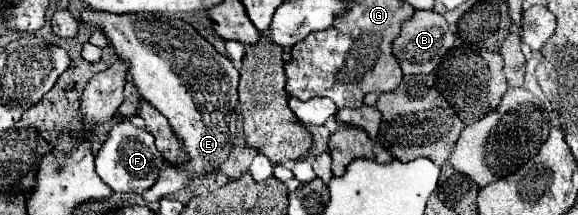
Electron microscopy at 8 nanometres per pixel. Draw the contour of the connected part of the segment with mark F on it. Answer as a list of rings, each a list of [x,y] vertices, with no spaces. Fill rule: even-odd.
[[[130,121],[114,125],[108,135],[108,141],[96,155],[96,171],[114,193],[140,193],[150,189],[158,179],[162,163],[164,157],[156,149],[154,137],[148,131],[134,127]]]

